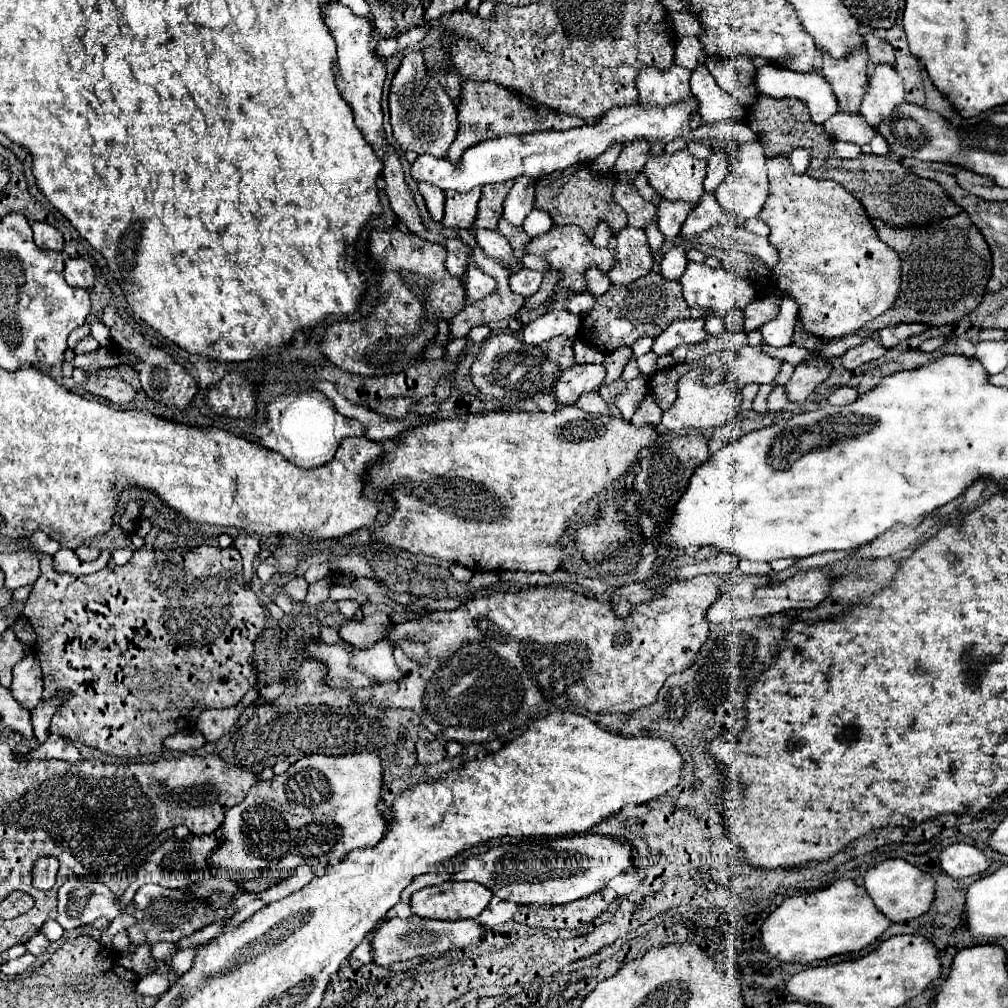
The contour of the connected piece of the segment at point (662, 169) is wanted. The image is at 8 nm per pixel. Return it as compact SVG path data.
M686 150L674 154L652 156L644 172L648 174L650 186L666 200L684 200L698 204L704 194L706 160L690 156Z

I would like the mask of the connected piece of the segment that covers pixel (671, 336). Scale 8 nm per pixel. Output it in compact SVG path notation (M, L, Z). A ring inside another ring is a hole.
M696 318L696 320L676 320L676 324L670 324L656 340L652 350L656 352L656 356L668 354L672 348L680 346L680 344L696 344L696 342L706 342L708 340L708 332L704 330L704 320Z

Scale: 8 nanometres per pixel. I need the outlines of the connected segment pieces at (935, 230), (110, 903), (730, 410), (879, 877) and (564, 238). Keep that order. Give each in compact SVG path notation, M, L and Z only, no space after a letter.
M960 212L954 218L946 218L928 226L916 226L916 228L888 228L884 222L880 220L872 220L878 236L882 242L886 242L890 248L894 248L902 260L902 288L900 288L900 296L896 300L896 304L876 316L872 322L868 322L862 330L880 330L884 326L892 326L892 324L900 324L900 322L924 322L928 326L946 326L952 322L958 322L960 318L964 318L966 314L970 314L978 304L980 304L980 296L986 292L986 284L990 280L992 274L992 254L990 254L990 246L986 244L984 236L980 234L980 230L970 222L970 216L966 212Z
M77 876L69 877L58 890L58 918L64 930L90 924L104 916L114 920L120 914L120 902L108 886L97 881L86 881Z
M694 368L692 372L686 372L684 378L678 380L678 398L672 404L672 408L666 410L662 416L662 426L666 430L696 430L696 428L722 426L740 412L742 404L740 388L730 390L728 382L720 382L714 388L706 386L701 382L704 372L704 368Z
M904 860L880 862L878 866L874 866L866 872L862 884L864 884L868 896L872 898L874 906L892 924L908 922L908 920L914 920L914 918L926 914L932 906L932 900L934 900L934 880L932 880L932 876L924 874L922 870L918 870L916 866L912 866Z
M552 226L548 232L536 236L528 244L528 254L536 254L548 260L550 270L562 272L560 280L556 282L556 292L572 292L572 294L582 294L588 290L588 282L584 278L586 270L596 266L600 272L608 272L616 264L616 248L596 248L588 236L584 236L582 228L576 226Z

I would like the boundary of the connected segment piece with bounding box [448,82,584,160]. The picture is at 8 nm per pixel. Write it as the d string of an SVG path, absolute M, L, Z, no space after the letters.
M462 82L462 106L458 108L458 136L448 150L448 160L458 160L464 148L488 138L504 134L528 134L540 130L570 130L584 122L576 116L566 116L542 106L528 96L508 90L496 82Z

